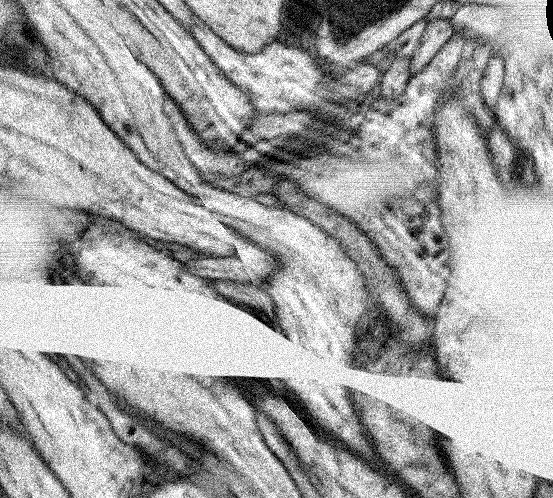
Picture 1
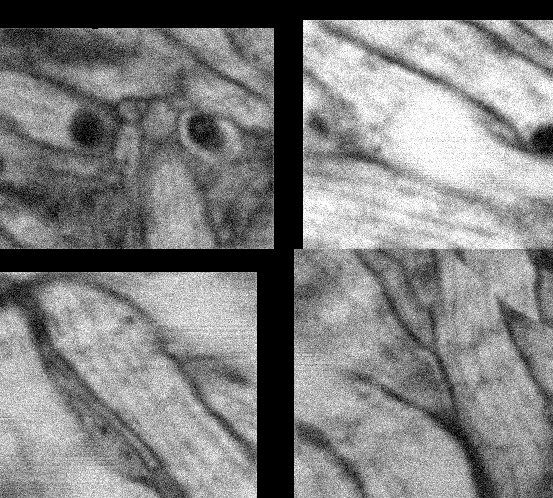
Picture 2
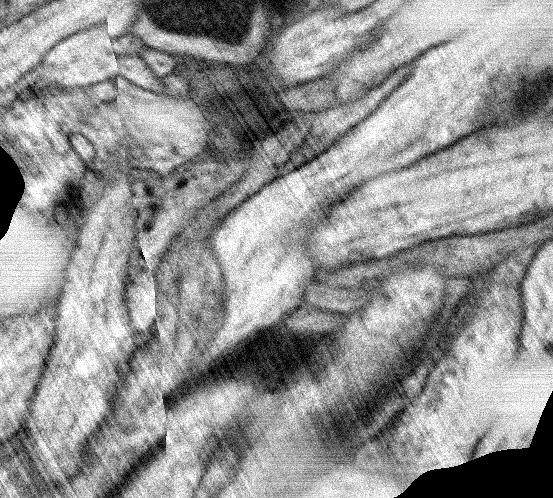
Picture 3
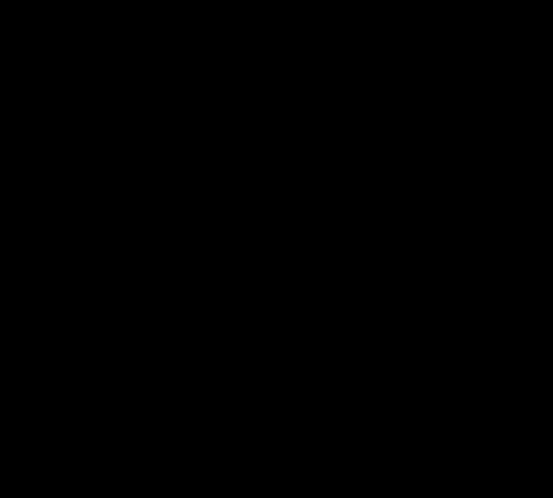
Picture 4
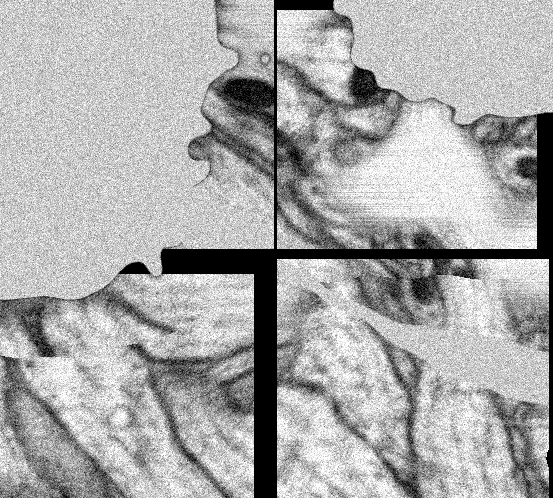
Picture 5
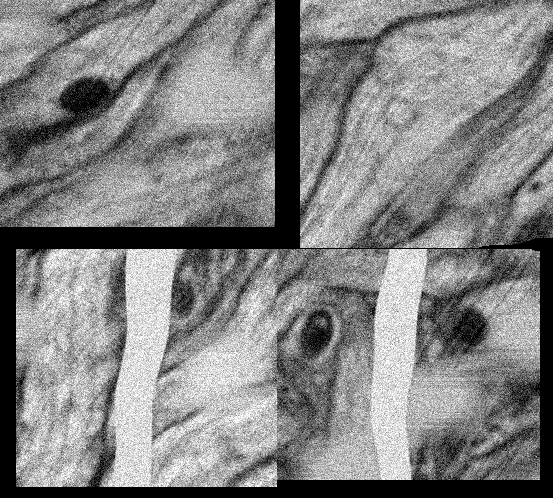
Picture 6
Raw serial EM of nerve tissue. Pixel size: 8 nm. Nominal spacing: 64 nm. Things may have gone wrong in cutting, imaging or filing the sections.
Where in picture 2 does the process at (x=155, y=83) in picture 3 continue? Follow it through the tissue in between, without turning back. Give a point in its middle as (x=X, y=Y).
(x=160, y=118)

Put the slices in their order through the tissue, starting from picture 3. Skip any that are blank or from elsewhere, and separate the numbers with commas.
3, 1, 2, 6, 5

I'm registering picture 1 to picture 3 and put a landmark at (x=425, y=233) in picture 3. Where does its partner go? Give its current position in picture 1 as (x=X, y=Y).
(x=112, y=215)

